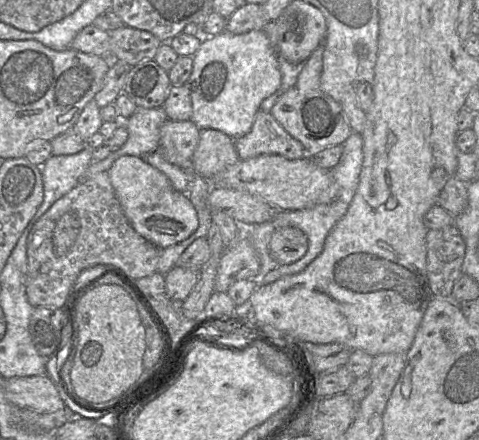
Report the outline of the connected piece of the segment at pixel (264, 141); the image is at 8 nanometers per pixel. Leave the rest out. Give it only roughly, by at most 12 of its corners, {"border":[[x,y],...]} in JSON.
{"border":[[258,110],[251,130],[237,139],[241,160],[306,155],[270,112]]}

